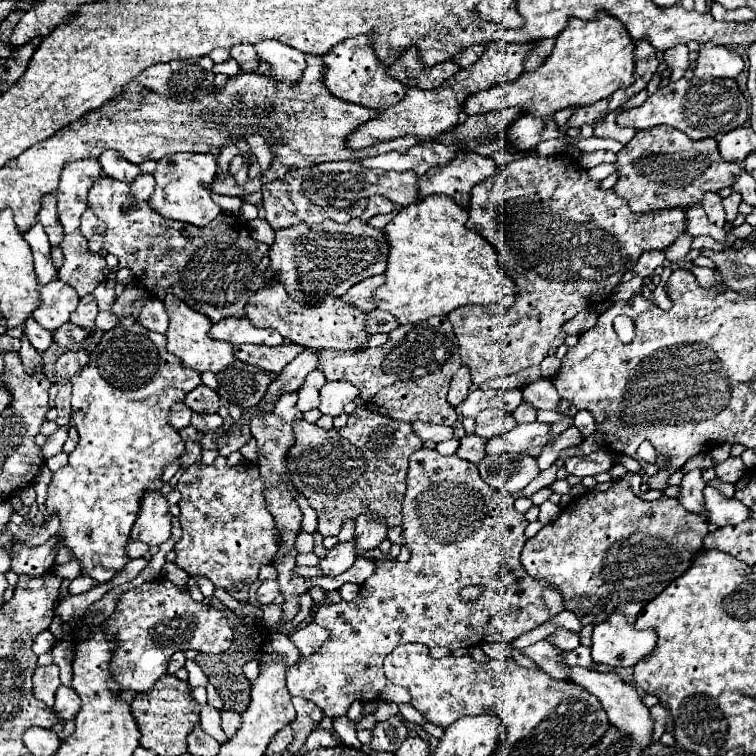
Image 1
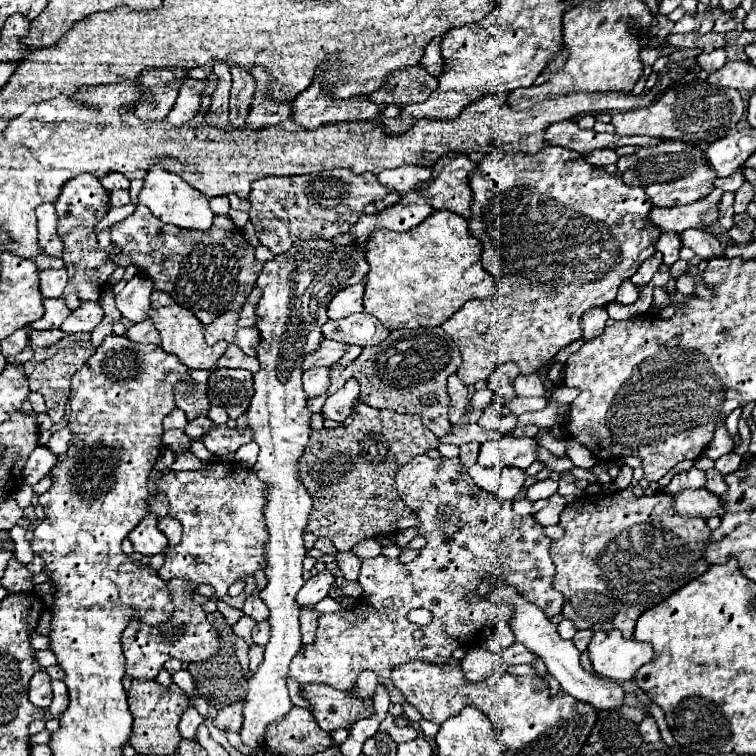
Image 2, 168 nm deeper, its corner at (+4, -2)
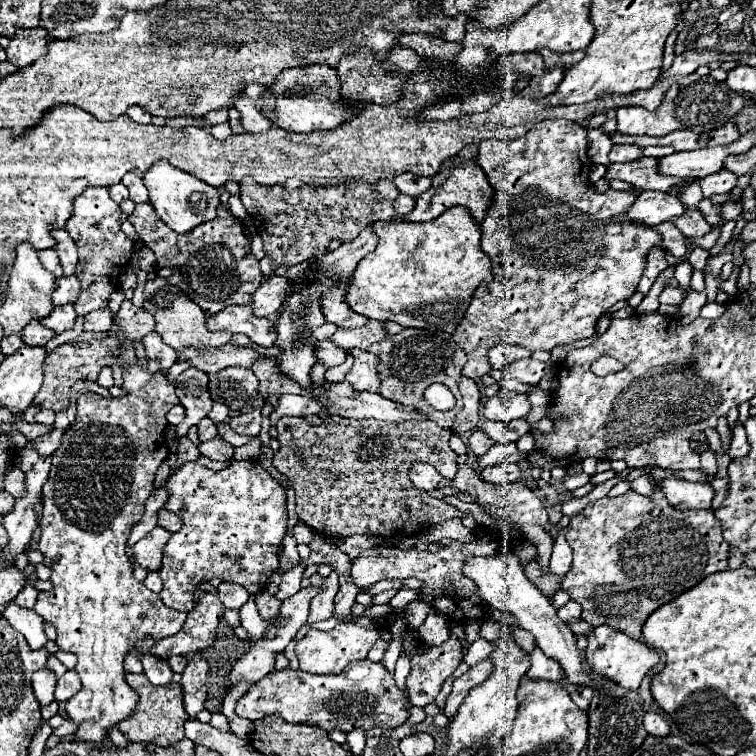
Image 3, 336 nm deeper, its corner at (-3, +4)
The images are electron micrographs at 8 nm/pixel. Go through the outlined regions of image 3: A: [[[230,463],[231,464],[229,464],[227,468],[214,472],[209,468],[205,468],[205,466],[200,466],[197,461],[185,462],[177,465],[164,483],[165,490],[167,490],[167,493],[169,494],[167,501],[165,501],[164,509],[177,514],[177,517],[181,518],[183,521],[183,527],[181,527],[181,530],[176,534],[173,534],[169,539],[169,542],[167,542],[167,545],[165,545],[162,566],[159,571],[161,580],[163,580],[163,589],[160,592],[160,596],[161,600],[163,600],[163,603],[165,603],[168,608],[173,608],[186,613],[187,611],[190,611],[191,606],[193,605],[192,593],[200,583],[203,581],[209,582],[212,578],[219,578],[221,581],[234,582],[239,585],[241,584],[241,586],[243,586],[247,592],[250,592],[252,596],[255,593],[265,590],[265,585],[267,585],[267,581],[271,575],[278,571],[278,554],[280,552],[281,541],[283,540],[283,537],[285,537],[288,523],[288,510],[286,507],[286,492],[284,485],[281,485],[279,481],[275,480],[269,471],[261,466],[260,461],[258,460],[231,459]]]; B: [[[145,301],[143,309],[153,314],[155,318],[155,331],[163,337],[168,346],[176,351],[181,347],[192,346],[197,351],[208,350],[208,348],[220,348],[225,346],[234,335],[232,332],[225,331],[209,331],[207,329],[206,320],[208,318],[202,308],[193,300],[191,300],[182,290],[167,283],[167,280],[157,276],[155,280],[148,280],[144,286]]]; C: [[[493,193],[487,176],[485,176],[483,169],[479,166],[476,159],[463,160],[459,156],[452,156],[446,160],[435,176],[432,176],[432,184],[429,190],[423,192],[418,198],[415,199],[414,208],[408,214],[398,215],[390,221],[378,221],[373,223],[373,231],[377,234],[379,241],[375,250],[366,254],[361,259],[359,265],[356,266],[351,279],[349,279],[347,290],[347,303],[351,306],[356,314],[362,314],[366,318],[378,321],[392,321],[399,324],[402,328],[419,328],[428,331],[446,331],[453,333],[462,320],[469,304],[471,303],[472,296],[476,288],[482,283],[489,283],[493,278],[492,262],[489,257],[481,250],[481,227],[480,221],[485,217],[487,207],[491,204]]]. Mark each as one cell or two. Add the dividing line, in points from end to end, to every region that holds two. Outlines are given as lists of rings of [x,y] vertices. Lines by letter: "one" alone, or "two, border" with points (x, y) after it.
A: one
B: one
C: two, border (395, 219), (422, 222), (439, 215), (452, 205), (459, 204), (479, 223)

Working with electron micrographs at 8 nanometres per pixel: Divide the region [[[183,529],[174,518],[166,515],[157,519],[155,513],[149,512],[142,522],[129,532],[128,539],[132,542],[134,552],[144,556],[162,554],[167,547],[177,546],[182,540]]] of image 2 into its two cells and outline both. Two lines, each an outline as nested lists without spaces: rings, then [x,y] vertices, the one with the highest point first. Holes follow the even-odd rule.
[[[149,512],[142,522],[129,532],[128,539],[132,542],[134,552],[144,556],[162,554],[169,547],[168,539],[158,529],[158,521],[155,513]]]
[[[166,515],[164,518],[159,519],[158,529],[163,532],[166,539],[168,539],[169,547],[177,546],[181,542],[183,529],[178,520],[169,518],[168,515]]]

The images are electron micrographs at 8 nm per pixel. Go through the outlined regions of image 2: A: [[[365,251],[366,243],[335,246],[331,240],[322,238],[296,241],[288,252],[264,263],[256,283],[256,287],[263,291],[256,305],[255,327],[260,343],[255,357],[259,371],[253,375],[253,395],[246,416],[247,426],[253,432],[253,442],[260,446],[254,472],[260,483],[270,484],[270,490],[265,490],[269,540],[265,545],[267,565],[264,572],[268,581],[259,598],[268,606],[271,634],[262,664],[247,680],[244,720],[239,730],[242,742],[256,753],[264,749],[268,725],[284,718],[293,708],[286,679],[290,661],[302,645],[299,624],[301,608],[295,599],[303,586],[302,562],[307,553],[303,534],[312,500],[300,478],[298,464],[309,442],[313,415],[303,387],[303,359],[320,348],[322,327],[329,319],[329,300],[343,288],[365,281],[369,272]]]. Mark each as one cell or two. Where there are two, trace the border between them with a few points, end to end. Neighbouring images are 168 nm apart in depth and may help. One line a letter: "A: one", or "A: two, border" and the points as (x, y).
A: one

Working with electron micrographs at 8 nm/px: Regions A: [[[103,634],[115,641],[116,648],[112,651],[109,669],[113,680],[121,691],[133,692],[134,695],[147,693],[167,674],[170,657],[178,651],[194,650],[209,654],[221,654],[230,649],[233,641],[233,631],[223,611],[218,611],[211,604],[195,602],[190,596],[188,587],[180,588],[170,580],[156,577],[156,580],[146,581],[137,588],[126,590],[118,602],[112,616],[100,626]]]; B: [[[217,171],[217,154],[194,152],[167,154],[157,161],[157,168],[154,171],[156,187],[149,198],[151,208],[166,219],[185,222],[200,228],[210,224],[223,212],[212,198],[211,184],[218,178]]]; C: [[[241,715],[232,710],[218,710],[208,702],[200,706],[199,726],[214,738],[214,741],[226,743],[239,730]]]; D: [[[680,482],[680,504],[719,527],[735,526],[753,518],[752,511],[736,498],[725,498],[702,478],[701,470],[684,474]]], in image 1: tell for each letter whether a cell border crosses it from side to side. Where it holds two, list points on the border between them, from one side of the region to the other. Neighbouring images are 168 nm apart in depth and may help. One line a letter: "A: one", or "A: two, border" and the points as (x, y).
A: one
B: one
C: two, border (221, 711), (220, 728), (229, 738)
D: two, border (706, 484), (702, 489), (702, 497), (703, 504), (709, 514), (709, 520)

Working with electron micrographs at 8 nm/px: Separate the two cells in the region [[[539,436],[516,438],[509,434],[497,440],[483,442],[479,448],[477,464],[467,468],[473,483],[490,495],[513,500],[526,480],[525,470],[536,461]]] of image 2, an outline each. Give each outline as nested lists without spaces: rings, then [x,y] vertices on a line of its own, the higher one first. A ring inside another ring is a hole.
[[[509,434],[497,440],[483,442],[479,448],[477,464],[482,467],[520,468],[526,470],[536,461],[539,436],[516,438]]]
[[[474,464],[467,468],[473,483],[482,488],[490,495],[500,497],[505,500],[513,500],[522,490],[526,480],[525,470],[520,468],[488,468]]]

